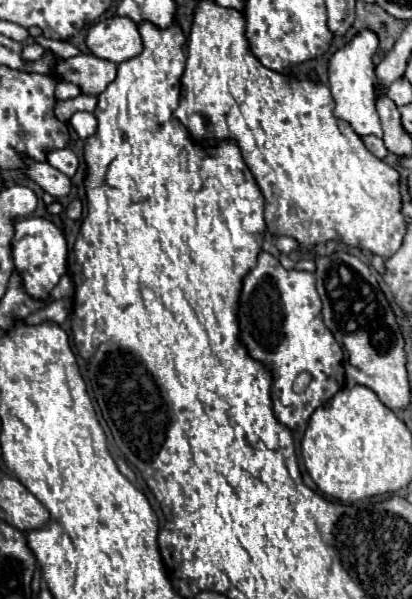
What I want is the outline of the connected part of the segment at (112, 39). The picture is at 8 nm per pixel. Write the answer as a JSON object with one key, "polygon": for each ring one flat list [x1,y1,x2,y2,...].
{"polygon":[[112,16,96,22,86,36,86,44,94,56,116,64,130,60,144,50,138,24,128,16]]}

